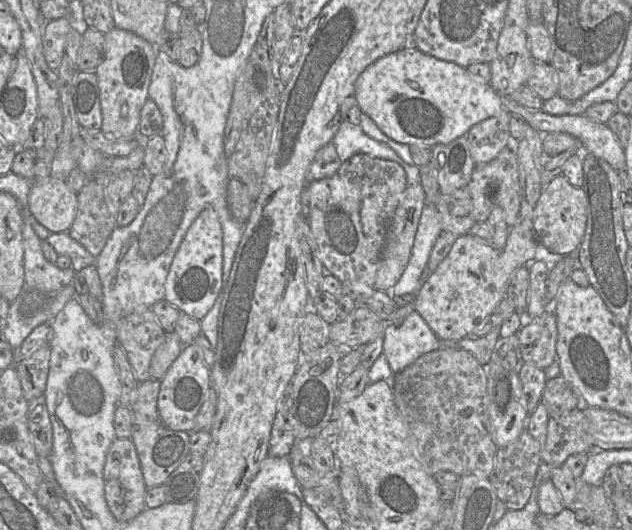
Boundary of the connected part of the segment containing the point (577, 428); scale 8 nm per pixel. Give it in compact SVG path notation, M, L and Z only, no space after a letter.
M574 409L560 417L549 417L540 459L552 468L561 466L574 454L587 453L590 437L581 409Z

